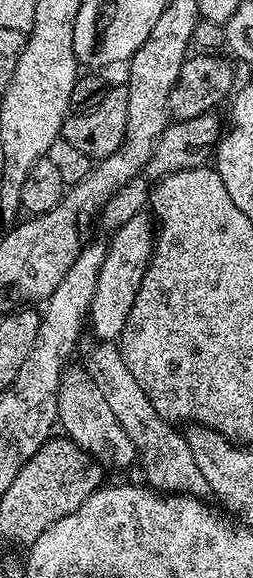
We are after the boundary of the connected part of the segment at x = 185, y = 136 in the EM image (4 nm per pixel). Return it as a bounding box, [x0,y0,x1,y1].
[99,113,223,232]

